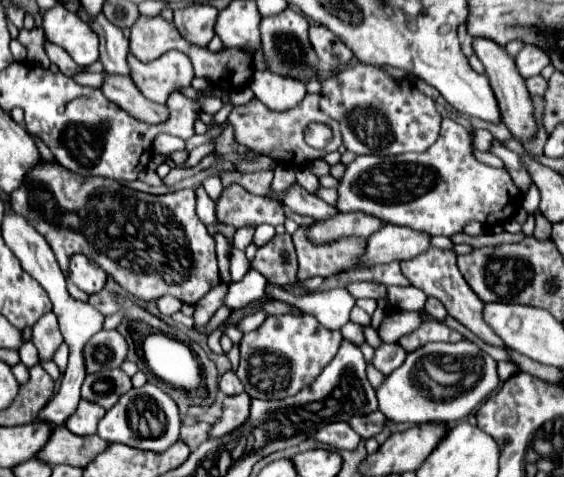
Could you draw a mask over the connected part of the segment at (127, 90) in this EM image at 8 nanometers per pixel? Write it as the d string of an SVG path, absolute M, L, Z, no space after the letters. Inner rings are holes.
M105 74L105 82L101 92L113 100L117 106L121 106L127 114L131 114L133 118L147 122L147 124L161 124L169 118L167 106L163 104L155 104L151 100L147 100L139 88L133 84L131 78L125 76L107 76Z

